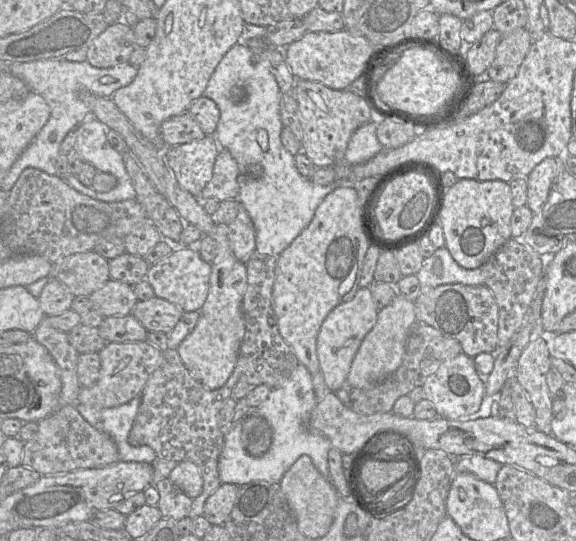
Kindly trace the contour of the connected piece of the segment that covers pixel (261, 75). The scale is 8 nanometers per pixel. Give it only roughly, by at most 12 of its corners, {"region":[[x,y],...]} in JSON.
{"region":[[239,42],[203,96],[212,134],[240,168],[255,252],[278,256],[324,197],[281,143],[281,92]]}

